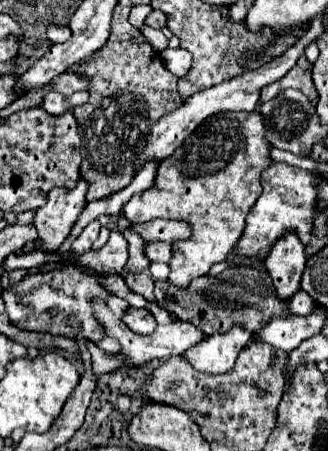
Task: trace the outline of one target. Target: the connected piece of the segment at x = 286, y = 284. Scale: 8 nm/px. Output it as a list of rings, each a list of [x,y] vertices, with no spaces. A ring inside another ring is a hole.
[[[285,234],[265,258],[265,270],[273,278],[273,288],[279,300],[289,300],[301,282],[305,270],[305,246],[295,238],[295,234]]]

